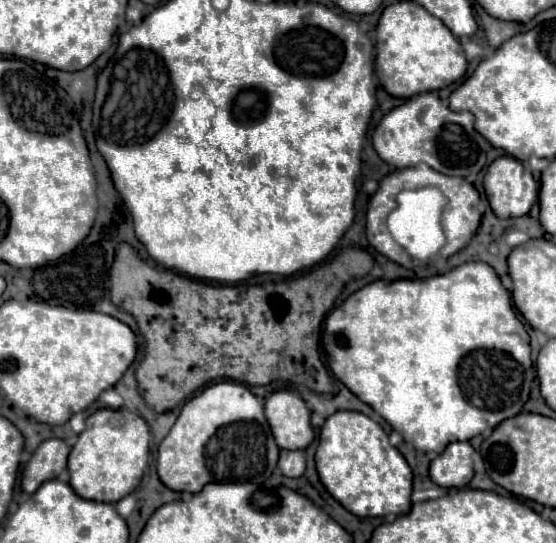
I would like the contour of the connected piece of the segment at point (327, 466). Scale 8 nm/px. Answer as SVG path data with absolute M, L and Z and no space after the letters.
M336 411L326 419L326 423L320 429L320 443L316 451L316 469L320 475L320 481L330 491L330 495L342 503L350 513L358 517L384 517L388 513L394 515L406 515L412 507L410 493L412 493L412 471L406 463L406 459L400 455L396 447L388 443L386 431L366 417L364 413L356 411Z

